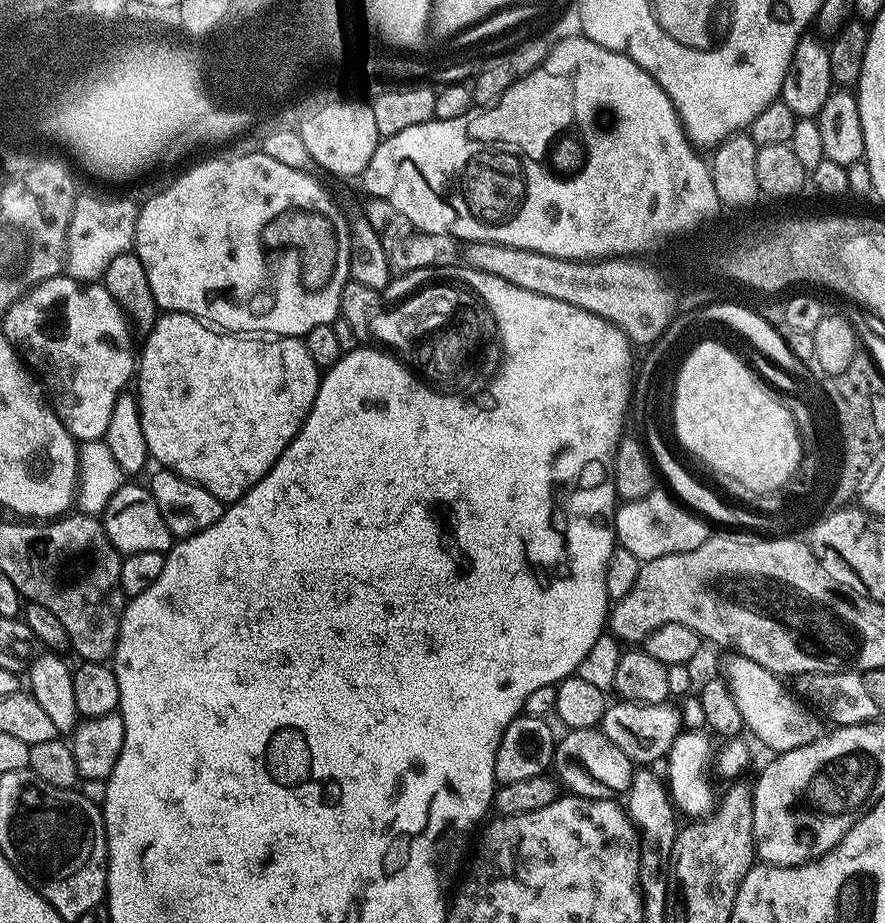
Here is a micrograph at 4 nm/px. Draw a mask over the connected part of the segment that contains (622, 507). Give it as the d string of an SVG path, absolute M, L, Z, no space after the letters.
M653 490L646 498L621 503L616 510L616 538L619 547L634 554L637 560L647 562L670 554L693 552L706 542L710 535L709 521L680 500L673 498L667 491Z

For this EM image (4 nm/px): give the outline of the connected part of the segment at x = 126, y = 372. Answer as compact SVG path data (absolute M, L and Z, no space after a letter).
M61 274L33 284L8 307L8 313L2 318L2 335L18 350L25 365L39 377L43 387L50 393L52 410L62 422L64 431L77 442L87 442L101 439L107 433L114 402L129 387L134 372L128 369L128 356L104 356L104 348L96 348L96 340L84 340L80 283L67 274Z

